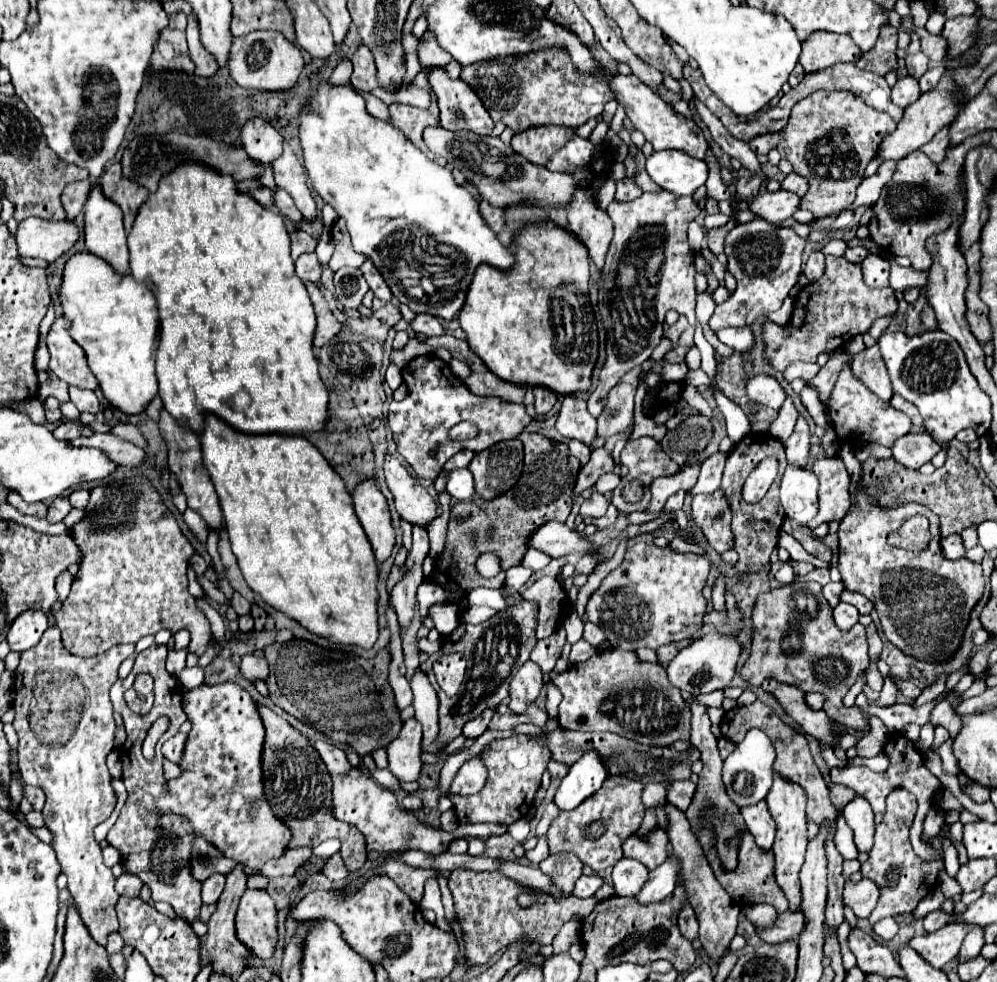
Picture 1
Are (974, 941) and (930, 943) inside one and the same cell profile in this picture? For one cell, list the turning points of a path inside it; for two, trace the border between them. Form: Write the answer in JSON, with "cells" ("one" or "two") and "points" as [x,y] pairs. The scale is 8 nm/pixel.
{"cells":"two","points":[[959,954],[963,940],[966,936],[966,931],[969,931],[970,927]]}

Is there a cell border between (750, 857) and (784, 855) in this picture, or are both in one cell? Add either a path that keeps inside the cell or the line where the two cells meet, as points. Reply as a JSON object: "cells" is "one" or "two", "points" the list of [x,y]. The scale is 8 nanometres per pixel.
{"cells":"two","points":[[772,851],[774,854],[774,877],[782,893],[785,893],[786,901],[789,901],[788,911]]}

